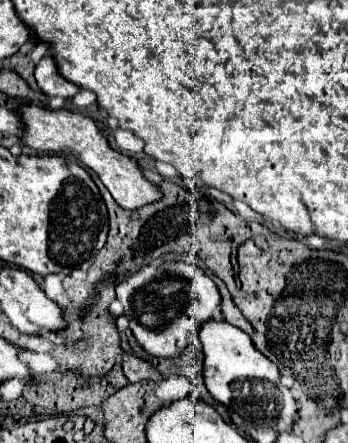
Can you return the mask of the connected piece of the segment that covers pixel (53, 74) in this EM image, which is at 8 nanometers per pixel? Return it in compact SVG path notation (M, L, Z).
M50 54L40 60L40 64L34 70L34 76L36 76L36 82L38 82L40 90L46 96L72 98L72 96L76 96L80 92L78 86L74 86L72 82L68 82L66 78L60 76L60 72L58 72L58 68L54 64L54 58Z

